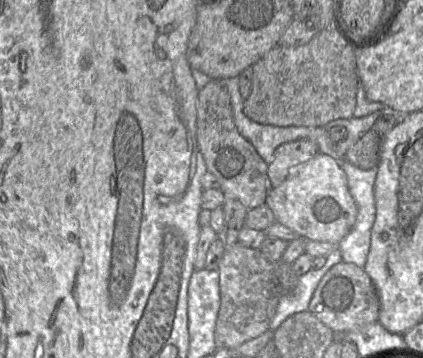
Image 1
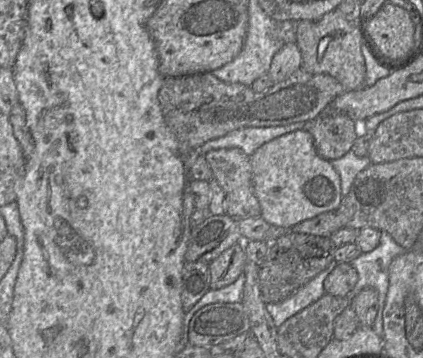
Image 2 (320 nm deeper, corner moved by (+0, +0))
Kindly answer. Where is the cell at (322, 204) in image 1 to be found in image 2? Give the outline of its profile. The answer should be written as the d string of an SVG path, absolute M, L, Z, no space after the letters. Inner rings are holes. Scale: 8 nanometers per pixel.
M304 129L277 137L258 148L251 156L252 190L261 207L261 217L271 226L290 230L294 225L329 211L336 211L342 201L340 176L331 162L320 157L312 135Z

